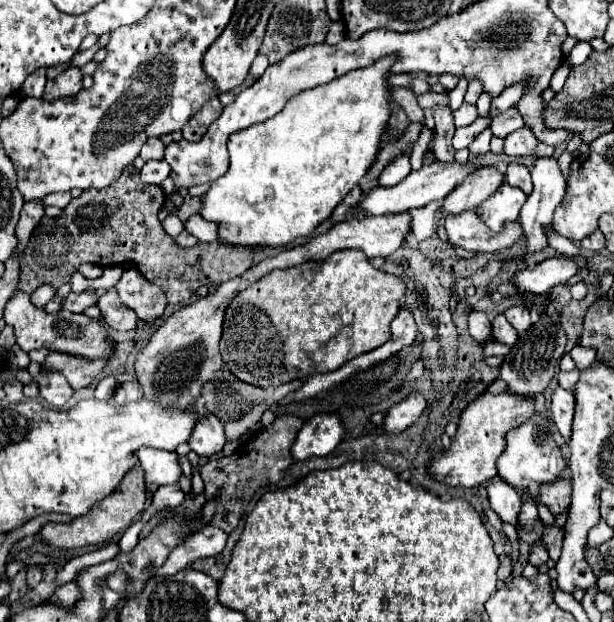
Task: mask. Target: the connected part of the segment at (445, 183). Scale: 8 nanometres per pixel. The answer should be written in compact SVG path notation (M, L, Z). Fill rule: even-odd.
M434 161L432 165L424 165L420 171L412 171L404 181L400 181L394 187L374 187L360 201L360 209L362 209L364 215L392 215L392 213L404 213L412 207L424 207L430 201L444 199L456 185L460 185L470 173L474 173L480 167L482 167L480 163L470 167L470 163L460 165L458 161L450 161L450 163Z

